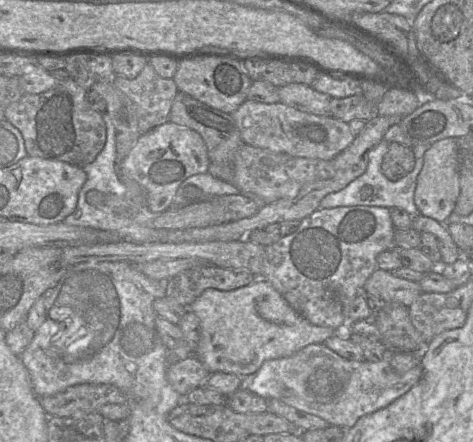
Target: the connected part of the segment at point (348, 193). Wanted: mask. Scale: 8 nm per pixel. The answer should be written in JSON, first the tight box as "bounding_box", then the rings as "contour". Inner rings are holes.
{"bounding_box":[319,139,428,218],"contour":[[[383,139],[376,147],[369,152],[369,161],[366,171],[348,184],[344,189],[326,195],[320,202],[319,208],[334,208],[345,206],[374,206],[385,207],[389,209],[401,208],[404,209],[413,218],[420,213],[414,202],[414,193],[417,185],[418,175],[423,167],[424,155],[428,146],[415,145],[412,148],[415,155],[415,166],[413,170],[397,181],[389,180],[381,170],[381,163],[384,155],[388,151],[388,143]]]}

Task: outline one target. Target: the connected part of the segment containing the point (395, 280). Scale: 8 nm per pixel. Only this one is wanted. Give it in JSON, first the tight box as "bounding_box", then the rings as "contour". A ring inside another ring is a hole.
{"bounding_box":[363,268,423,307],"contour":[[[380,268],[366,280],[363,291],[382,298],[386,303],[399,303],[407,307],[423,292],[419,283],[399,278]]]}

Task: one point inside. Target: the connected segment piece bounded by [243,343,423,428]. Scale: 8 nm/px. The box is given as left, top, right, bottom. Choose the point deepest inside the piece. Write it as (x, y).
(316, 380)

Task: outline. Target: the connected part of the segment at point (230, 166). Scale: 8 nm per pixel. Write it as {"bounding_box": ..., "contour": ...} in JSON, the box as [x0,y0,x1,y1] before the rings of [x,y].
{"bounding_box":[169,91,244,182],"contour":[[[178,91],[171,107],[169,122],[190,128],[202,137],[210,160],[208,172],[211,175],[226,182],[233,179],[235,156],[244,142],[231,114],[216,110]]]}

